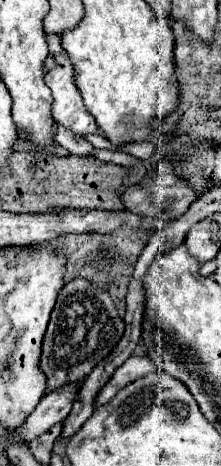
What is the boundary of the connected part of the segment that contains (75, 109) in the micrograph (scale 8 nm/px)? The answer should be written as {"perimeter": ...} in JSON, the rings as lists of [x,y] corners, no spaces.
{"perimeter":[[[46,36],[46,40],[48,40],[50,54],[54,54],[56,58],[56,66],[46,74],[46,80],[44,80],[46,86],[52,90],[54,120],[60,126],[68,128],[72,134],[78,134],[78,136],[94,134],[98,126],[94,118],[90,116],[90,112],[86,110],[80,90],[76,88],[76,72],[68,54],[64,52],[60,44],[60,38]]]}

